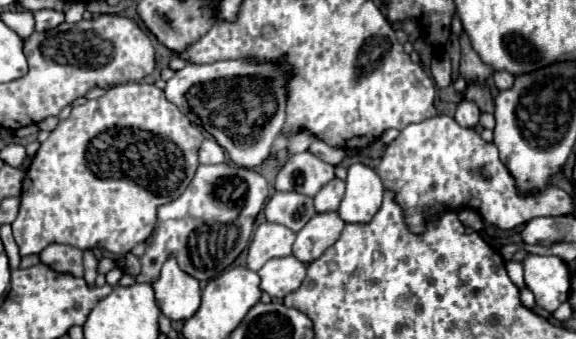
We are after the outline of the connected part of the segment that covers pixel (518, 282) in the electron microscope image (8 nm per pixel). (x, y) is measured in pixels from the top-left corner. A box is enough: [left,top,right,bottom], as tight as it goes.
[507,260,525,288]

